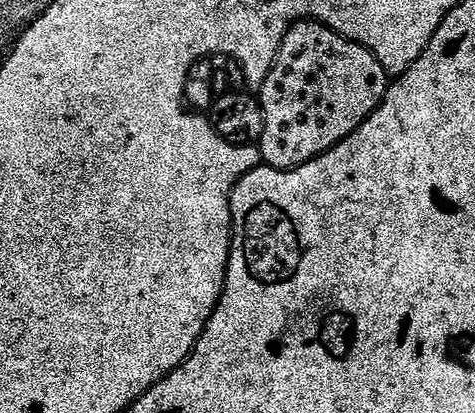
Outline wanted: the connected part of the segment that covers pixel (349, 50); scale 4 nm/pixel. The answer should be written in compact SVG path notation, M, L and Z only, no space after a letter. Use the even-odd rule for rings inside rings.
M299 20L288 28L278 49L274 66L260 88L263 110L263 134L257 140L262 162L277 170L291 170L343 142L382 102L386 95L388 75L368 48L340 36L322 22Z

